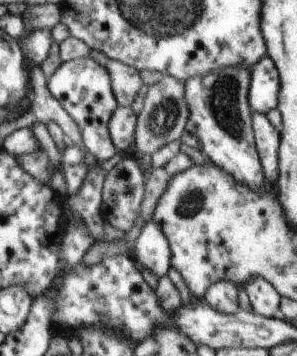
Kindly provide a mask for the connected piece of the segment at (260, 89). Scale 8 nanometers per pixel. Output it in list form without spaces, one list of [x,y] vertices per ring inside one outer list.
[[[263,56],[249,69],[248,105],[252,112],[265,113],[279,103],[280,76],[275,62]]]

